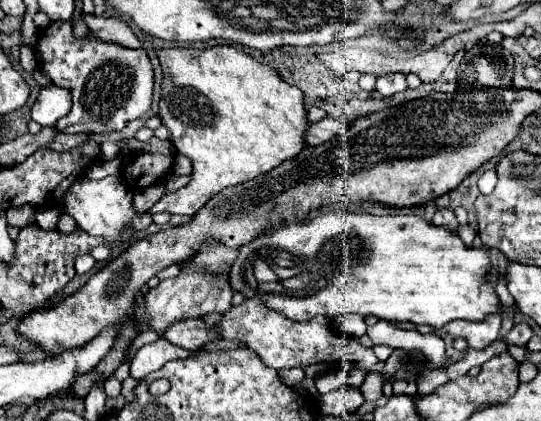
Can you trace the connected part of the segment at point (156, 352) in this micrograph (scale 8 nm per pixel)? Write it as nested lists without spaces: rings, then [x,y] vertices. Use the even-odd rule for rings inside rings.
[[[160,339],[158,343],[152,345],[144,345],[136,351],[132,365],[130,365],[130,377],[134,377],[136,381],[144,379],[146,375],[154,373],[156,369],[160,369],[164,363],[172,361],[172,359],[184,359],[195,354],[185,349],[178,349],[168,345],[164,339]]]

